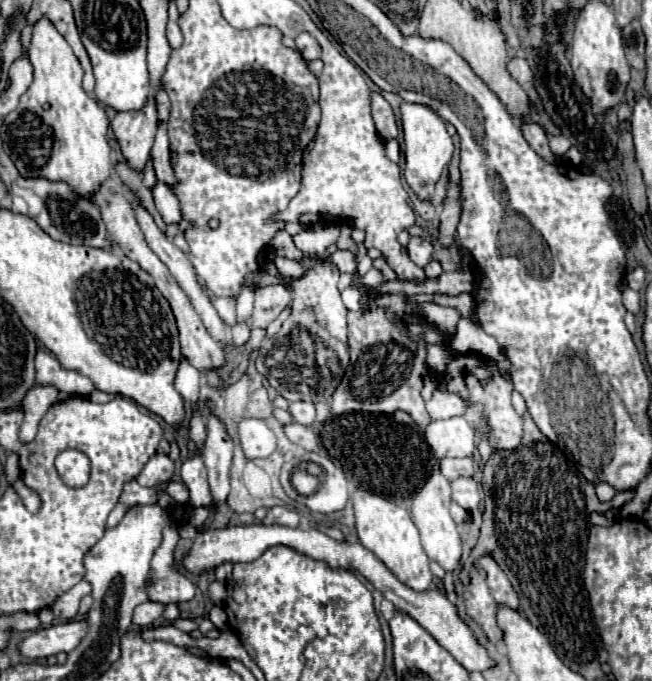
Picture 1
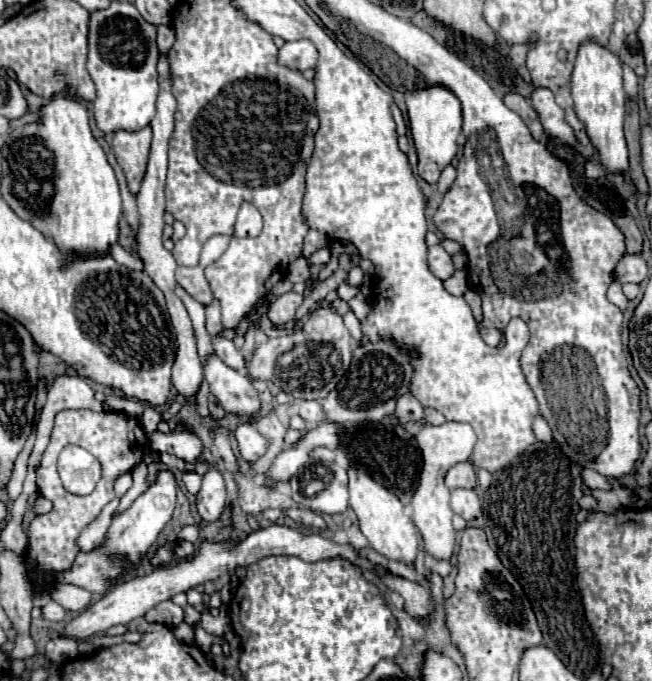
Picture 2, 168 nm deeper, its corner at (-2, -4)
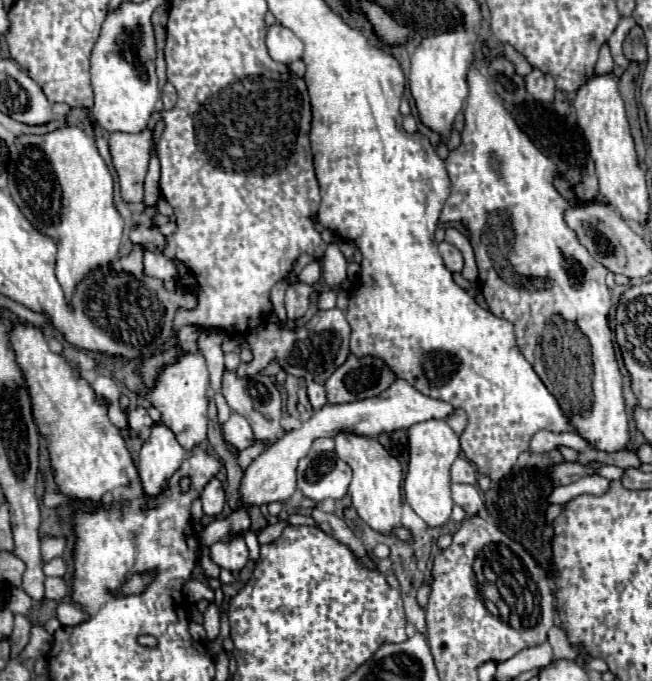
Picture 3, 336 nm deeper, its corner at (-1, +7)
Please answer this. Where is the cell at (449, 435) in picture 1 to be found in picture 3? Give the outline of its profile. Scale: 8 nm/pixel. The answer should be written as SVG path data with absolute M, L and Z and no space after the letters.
M430 419L416 423L408 429L408 475L406 475L406 503L422 517L430 527L440 527L450 519L452 497L450 497L450 465L460 455L460 439L442 419Z

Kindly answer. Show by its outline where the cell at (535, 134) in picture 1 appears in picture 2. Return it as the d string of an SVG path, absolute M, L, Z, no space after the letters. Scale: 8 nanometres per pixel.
M505 94L505 96L503 96L503 102L505 102L505 106L507 106L509 110L513 110L515 114L521 116L521 120L527 124L531 136L533 136L537 142L541 142L541 140L545 138L545 130L543 130L543 126L541 126L541 122L539 122L539 114L535 112L535 108L531 106L531 102L529 102L527 98L523 98L523 96L519 96L519 94Z

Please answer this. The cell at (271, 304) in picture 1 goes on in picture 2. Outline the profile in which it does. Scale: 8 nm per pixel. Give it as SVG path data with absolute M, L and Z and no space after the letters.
M287 292L279 298L275 298L269 306L267 306L267 318L273 324L285 324L287 320L291 320L295 316L297 306L303 302L303 296L297 292Z

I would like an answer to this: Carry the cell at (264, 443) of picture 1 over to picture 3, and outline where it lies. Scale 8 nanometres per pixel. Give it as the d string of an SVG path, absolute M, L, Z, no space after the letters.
M232 413L232 415L230 415L230 419L222 425L222 433L224 433L224 439L226 439L232 447L236 447L238 451L250 447L250 445L256 441L256 439L252 437L252 429L250 429L248 421L246 421L242 415L238 415L238 413Z

